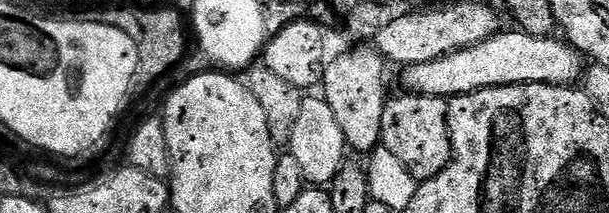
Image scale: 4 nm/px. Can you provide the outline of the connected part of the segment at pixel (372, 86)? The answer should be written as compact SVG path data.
M356 46L345 52L341 58L335 62L325 65L325 73L321 75L320 87L325 88L323 91L323 99L327 102L327 106L331 106L331 110L335 114L335 118L339 121L339 127L343 129L343 138L346 145L350 149L353 148L362 154L368 154L378 147L381 143L381 127L383 126L383 110L387 93L385 93L385 68L387 69L387 61L376 47Z

